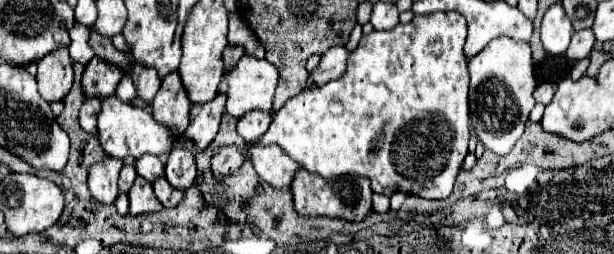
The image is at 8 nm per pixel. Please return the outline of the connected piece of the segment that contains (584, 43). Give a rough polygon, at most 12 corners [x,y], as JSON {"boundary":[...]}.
{"boundary":[[578,30],[572,36],[566,56],[582,60],[594,48],[594,34]]}

